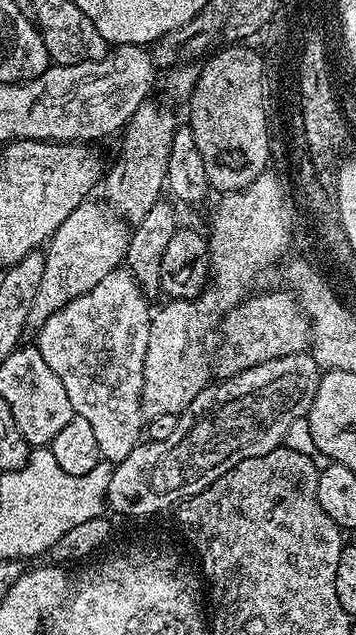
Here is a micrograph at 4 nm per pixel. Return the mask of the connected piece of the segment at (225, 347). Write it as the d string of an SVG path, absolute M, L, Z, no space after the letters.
M282 290L264 295L252 293L223 314L217 324L219 348L213 351L213 371L219 379L228 379L270 359L298 355L308 346L307 316L297 310L296 296L290 290Z

